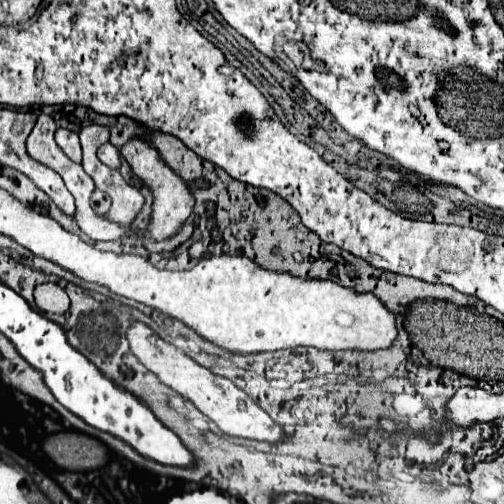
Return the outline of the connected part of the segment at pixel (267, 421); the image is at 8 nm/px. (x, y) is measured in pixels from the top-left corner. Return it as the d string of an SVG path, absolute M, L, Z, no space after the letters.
M133 321L131 327L127 329L129 335L129 345L133 355L149 369L153 371L165 385L175 389L179 395L185 395L189 401L197 405L201 413L205 413L211 421L217 423L217 427L235 437L245 437L245 439L257 439L257 441L269 441L277 443L283 439L285 431L281 425L277 425L245 391L241 391L233 381L219 377L211 373L207 367L195 363L189 355L185 355L181 349L175 345L167 343L161 339L149 325L141 321Z

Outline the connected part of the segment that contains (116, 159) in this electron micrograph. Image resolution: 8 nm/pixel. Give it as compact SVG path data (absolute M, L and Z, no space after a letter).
M103 143L97 151L97 157L111 169L119 169L121 165L121 155L119 155L119 149L115 149L111 143Z

